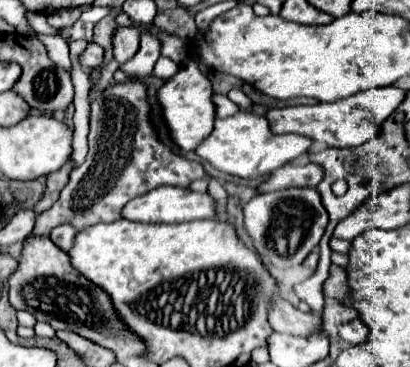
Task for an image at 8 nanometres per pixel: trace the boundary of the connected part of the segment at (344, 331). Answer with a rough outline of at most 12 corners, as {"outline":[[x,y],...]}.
{"outline":[[362,320],[346,322],[338,334],[348,344],[362,344],[368,326]]}

